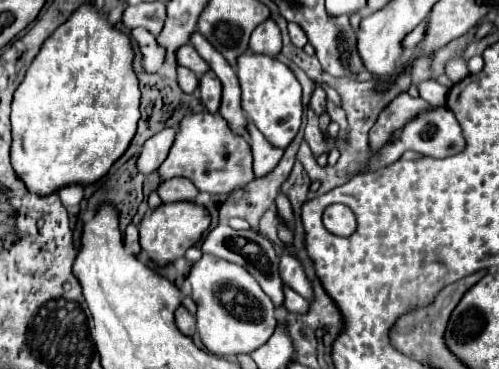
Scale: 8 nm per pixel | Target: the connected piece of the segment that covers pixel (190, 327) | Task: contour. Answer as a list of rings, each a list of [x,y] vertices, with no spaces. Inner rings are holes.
[[[179,306],[175,310],[175,324],[185,336],[195,334],[195,318],[193,318],[193,314],[189,314],[189,310],[185,306]]]

